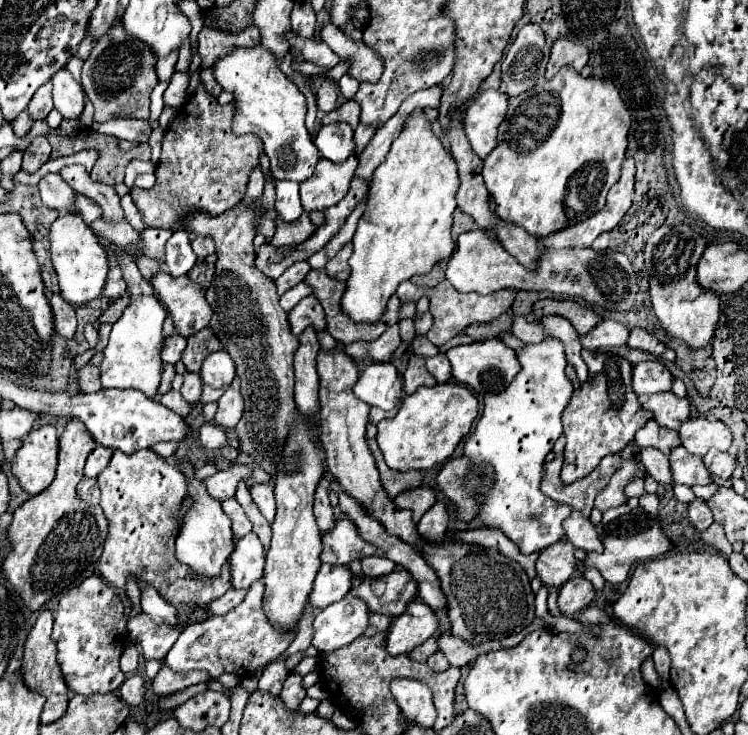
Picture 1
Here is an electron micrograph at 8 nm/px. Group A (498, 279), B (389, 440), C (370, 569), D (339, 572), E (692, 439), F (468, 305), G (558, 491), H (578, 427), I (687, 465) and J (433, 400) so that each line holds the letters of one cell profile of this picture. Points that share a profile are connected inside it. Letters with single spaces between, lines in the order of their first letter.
A
B J
C
D
E
F
G
H
I

